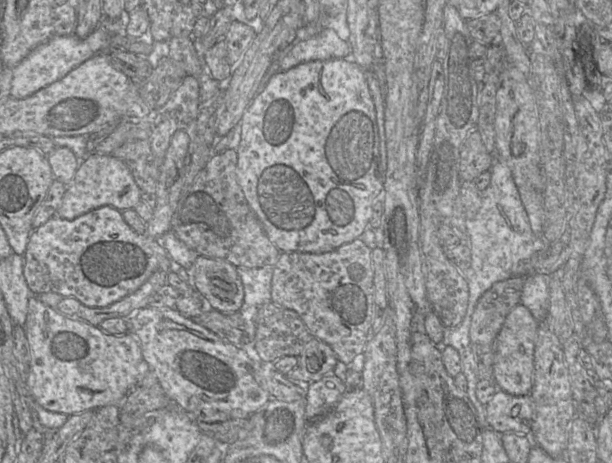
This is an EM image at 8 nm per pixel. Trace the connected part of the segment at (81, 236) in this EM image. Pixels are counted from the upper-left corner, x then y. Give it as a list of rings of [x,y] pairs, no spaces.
[[[110,206],[94,209],[73,220],[53,216],[31,232],[23,257],[24,277],[35,296],[57,293],[73,297],[88,307],[109,306],[137,291],[154,272],[169,272],[174,266],[160,240],[136,233],[123,219],[122,211]]]

